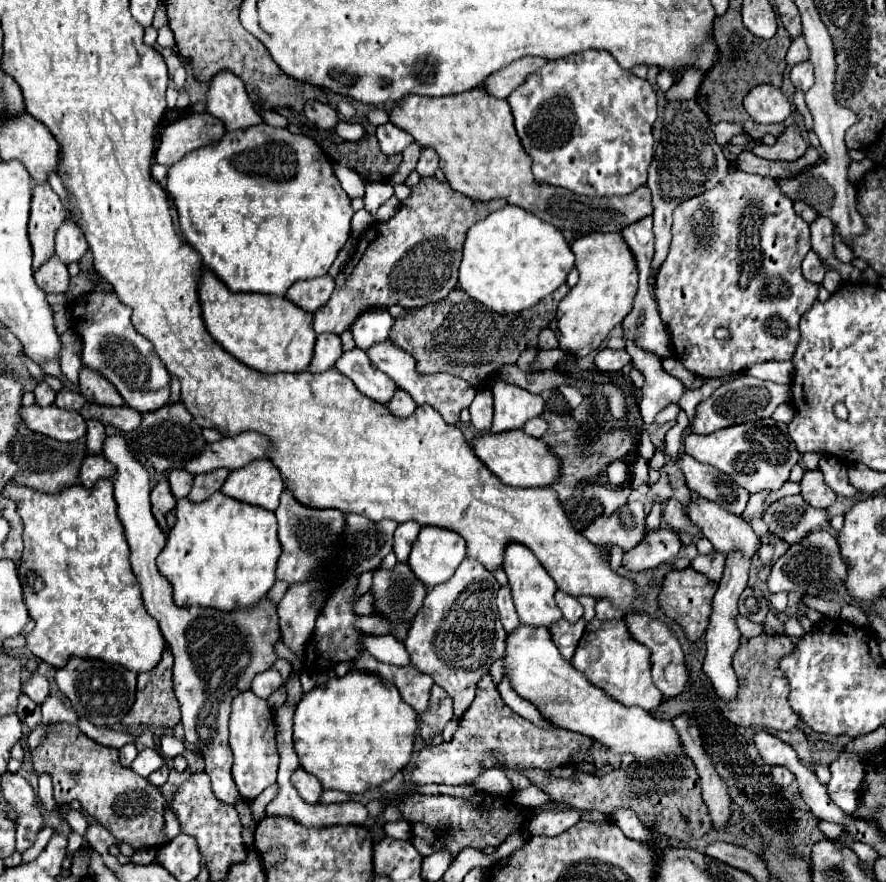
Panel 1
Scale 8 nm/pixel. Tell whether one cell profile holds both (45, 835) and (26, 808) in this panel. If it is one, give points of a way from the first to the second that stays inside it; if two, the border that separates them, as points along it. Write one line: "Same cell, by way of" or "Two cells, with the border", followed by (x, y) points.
Two cells, with the border (22, 854), (25, 851), (27, 851), (27, 849), (29, 849), (31, 845), (33, 845), (37, 833), (39, 833), (39, 831), (42, 830), (43, 827)

